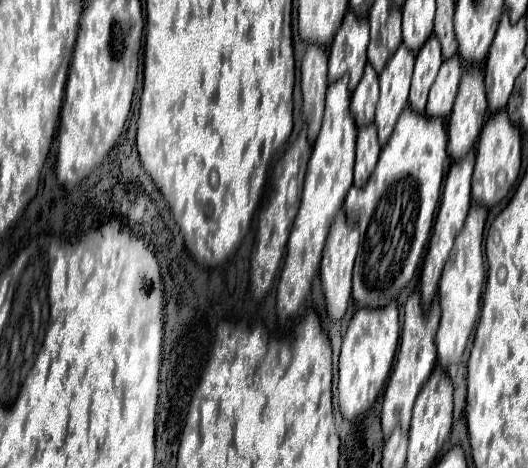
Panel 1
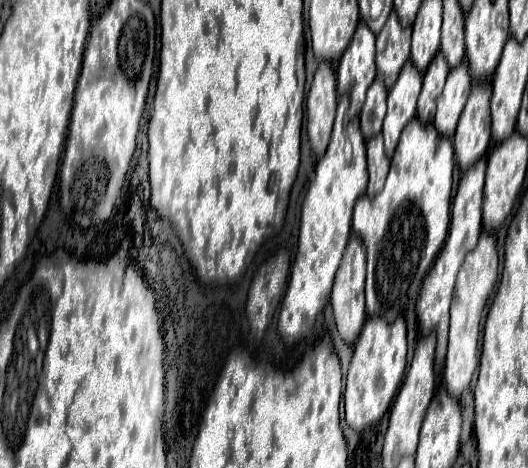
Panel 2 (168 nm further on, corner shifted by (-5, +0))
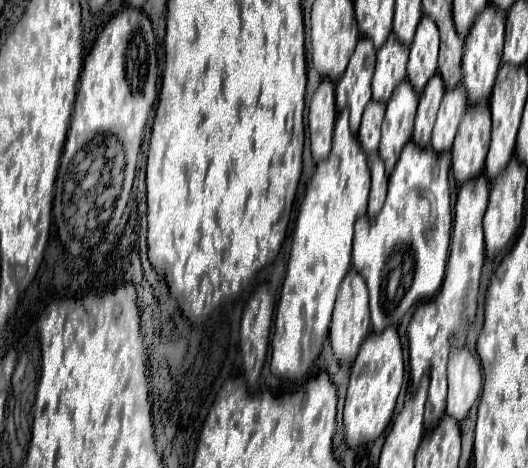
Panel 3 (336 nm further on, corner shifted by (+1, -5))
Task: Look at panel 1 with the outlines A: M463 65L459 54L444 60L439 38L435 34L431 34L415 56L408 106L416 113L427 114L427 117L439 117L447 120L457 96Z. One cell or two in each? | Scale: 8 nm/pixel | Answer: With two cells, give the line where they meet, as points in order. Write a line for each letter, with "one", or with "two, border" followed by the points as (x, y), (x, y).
A: two, border (444, 60), (429, 87), (425, 104), (426, 113)

